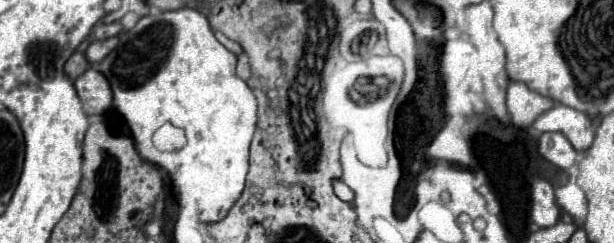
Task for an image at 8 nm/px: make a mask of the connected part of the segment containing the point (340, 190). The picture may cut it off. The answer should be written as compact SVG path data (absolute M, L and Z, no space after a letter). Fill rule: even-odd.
M336 178L332 184L334 184L334 192L336 192L336 196L338 196L340 200L344 200L344 202L348 202L348 204L354 202L354 192L352 192L340 178Z

